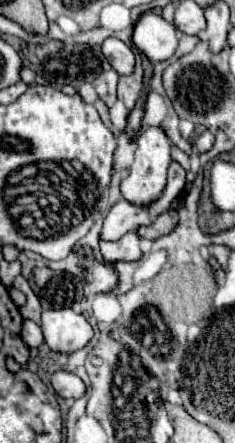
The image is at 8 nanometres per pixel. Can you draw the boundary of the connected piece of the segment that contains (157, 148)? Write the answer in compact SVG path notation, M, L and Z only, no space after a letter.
M147 128L141 138L139 138L139 146L135 150L135 162L131 166L129 176L121 182L121 196L133 204L133 206L151 206L153 202L157 202L165 190L167 184L167 168L171 162L169 156L171 150L171 142L165 136L165 132L161 128Z

